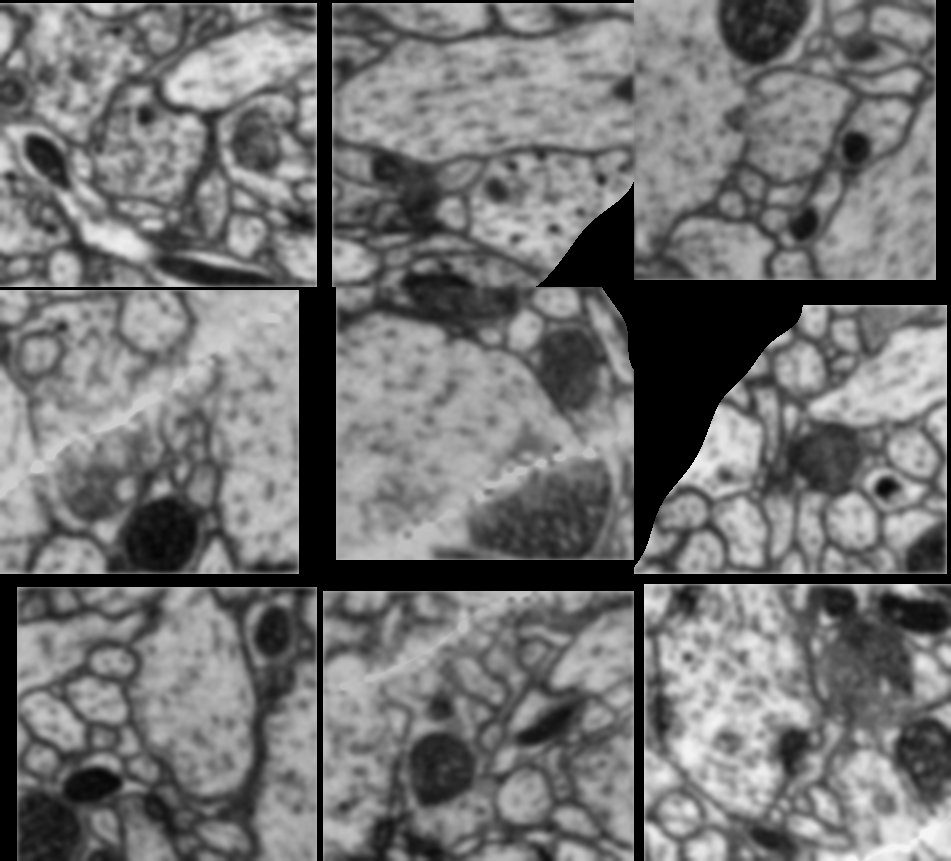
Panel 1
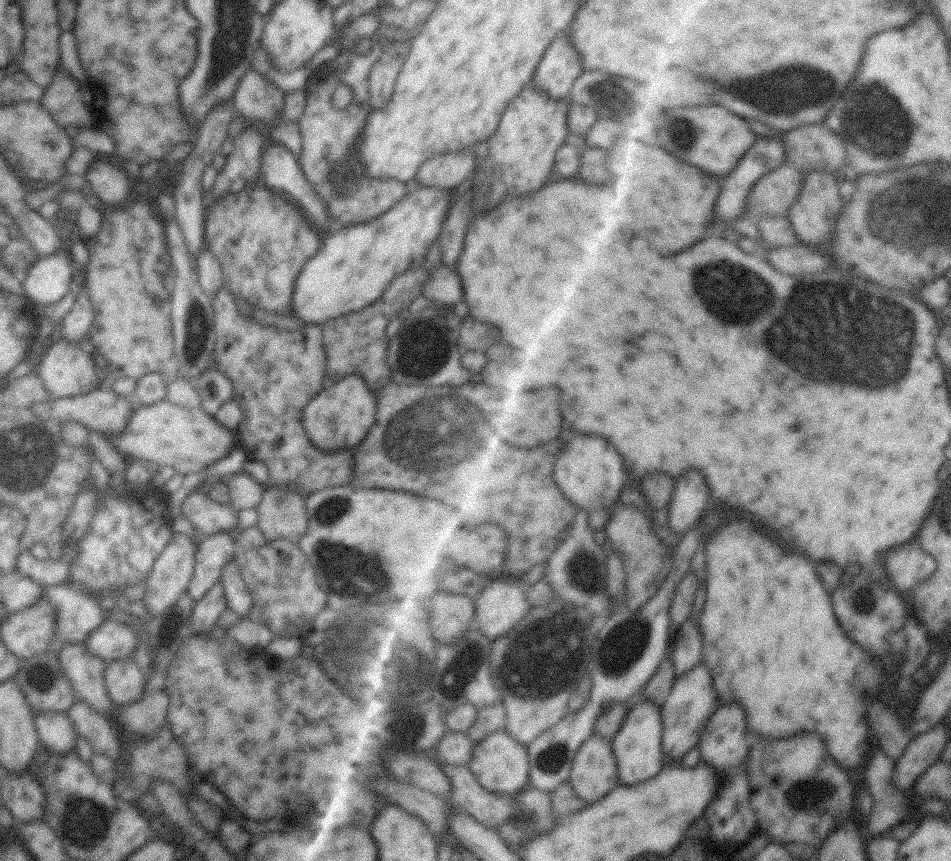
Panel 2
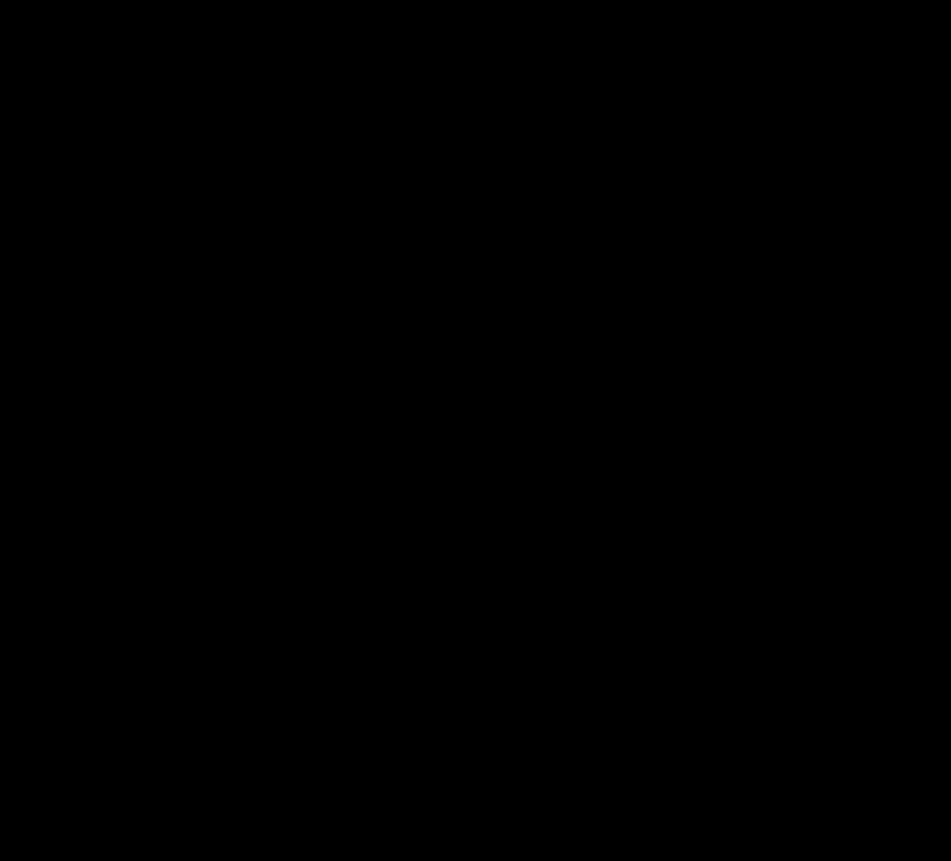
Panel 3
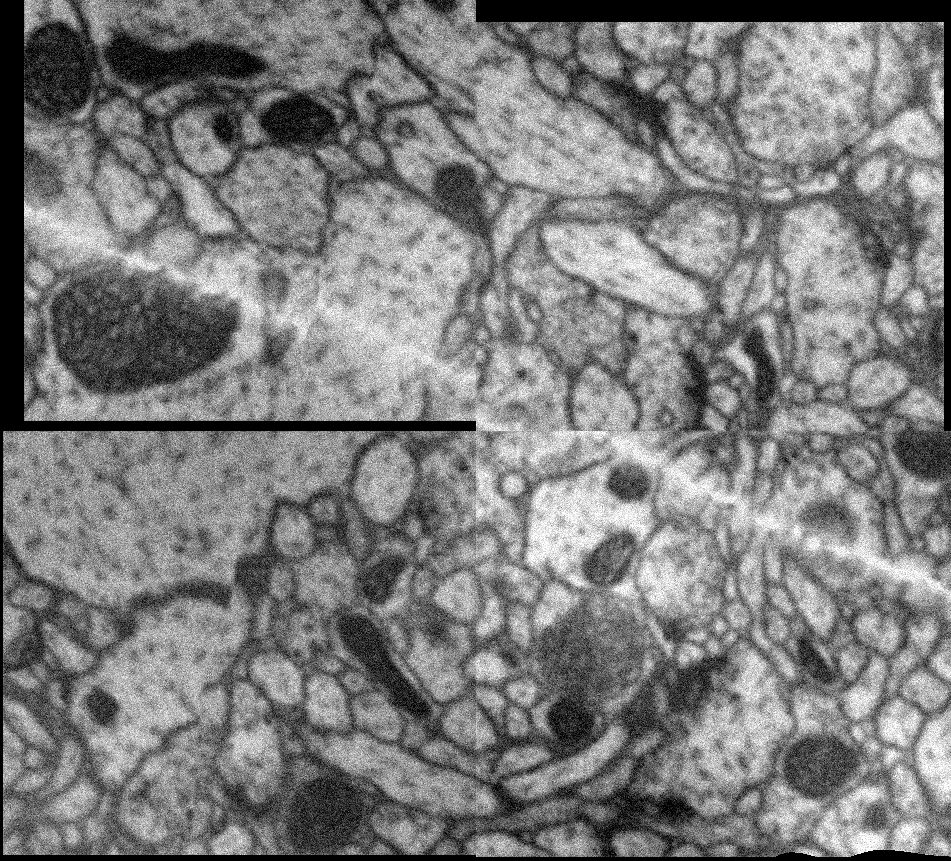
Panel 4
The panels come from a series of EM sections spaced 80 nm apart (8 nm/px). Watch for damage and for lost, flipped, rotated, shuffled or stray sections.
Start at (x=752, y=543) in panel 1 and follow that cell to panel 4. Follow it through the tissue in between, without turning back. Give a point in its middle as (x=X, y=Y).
(x=578, y=847)

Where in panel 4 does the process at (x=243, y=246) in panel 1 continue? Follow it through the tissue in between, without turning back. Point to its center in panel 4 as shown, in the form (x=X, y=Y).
(x=700, y=85)

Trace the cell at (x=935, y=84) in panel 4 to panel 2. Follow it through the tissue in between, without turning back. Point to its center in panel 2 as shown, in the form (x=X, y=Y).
(x=17, y=87)

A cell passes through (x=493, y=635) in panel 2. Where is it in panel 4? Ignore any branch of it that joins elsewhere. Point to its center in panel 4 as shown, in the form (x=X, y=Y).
(x=459, y=597)

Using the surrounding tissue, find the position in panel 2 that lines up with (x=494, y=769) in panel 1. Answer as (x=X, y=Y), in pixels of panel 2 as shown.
(x=61, y=411)

